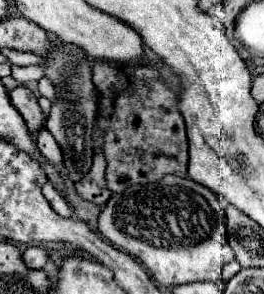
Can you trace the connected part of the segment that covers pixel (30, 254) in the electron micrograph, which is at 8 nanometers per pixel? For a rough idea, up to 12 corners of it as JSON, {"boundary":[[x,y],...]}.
{"boundary":[[29,247],[23,261],[29,269],[41,269],[47,263],[43,247]]}

